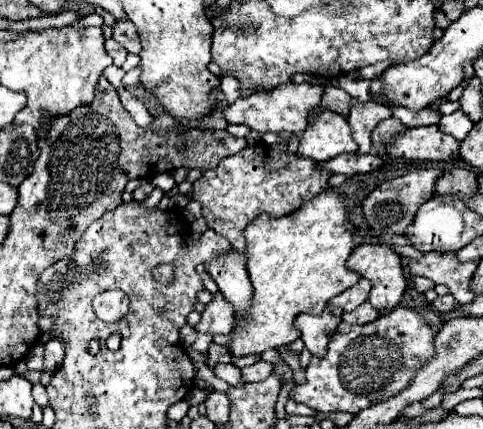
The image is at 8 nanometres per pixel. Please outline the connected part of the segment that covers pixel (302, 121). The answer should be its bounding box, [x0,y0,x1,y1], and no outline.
[224,83,324,133]

